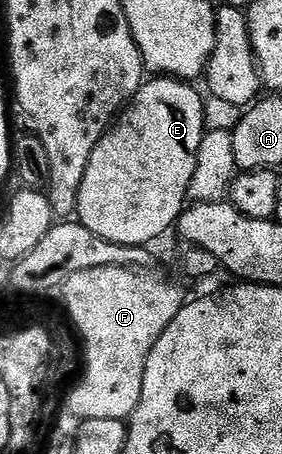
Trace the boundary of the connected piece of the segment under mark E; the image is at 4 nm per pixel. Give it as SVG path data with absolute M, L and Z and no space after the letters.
M170 77L144 82L130 106L97 141L81 181L77 208L78 222L97 237L117 245L147 247L178 224L205 130L204 96L191 87L190 82Z

